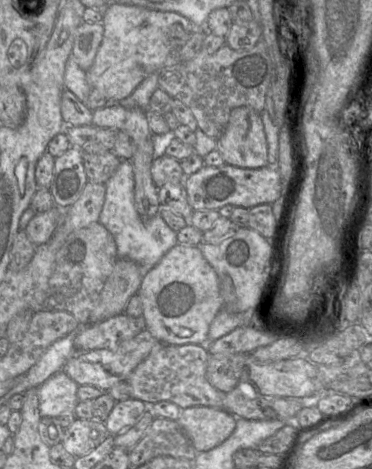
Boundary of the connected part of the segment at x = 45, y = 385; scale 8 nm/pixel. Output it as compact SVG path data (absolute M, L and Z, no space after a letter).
M62 370L56 372L37 387L41 417L52 417L63 413L74 413L79 400L79 385Z

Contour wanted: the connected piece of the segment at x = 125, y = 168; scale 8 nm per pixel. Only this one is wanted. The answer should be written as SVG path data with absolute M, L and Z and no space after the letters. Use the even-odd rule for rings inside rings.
M121 160L115 173L105 183L105 201L98 222L113 235L118 258L129 259L142 271L149 271L178 244L177 233L166 224L159 212L150 220L142 221L135 208L134 186L131 161Z

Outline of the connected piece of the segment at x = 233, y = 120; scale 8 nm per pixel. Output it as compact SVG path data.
M246 106L234 108L216 149L225 164L249 169L267 166L268 145L260 114Z

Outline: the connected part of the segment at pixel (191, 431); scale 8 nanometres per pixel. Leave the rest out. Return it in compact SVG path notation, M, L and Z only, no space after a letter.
M193 406L180 411L180 424L197 452L209 451L235 430L235 416L223 408Z

